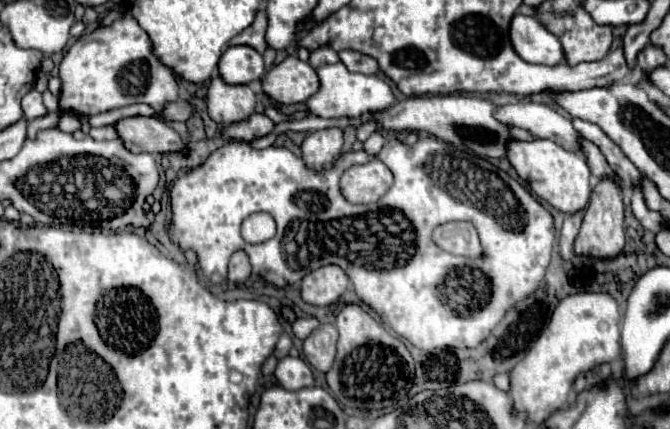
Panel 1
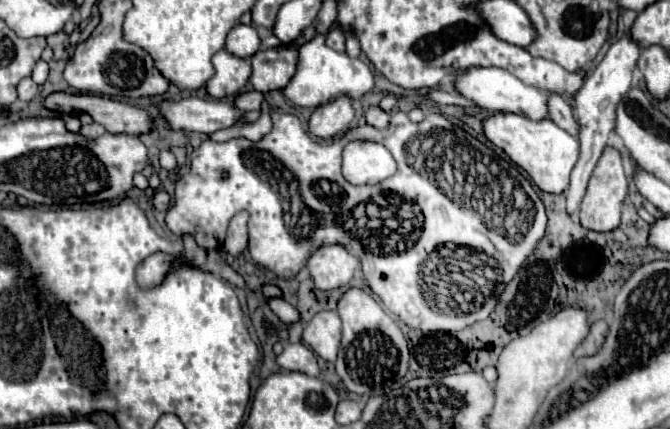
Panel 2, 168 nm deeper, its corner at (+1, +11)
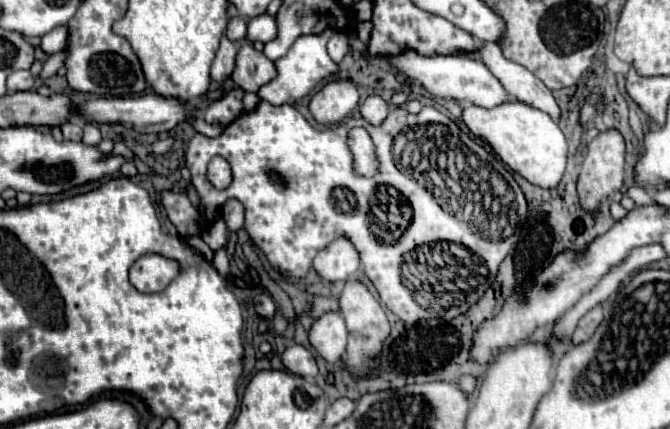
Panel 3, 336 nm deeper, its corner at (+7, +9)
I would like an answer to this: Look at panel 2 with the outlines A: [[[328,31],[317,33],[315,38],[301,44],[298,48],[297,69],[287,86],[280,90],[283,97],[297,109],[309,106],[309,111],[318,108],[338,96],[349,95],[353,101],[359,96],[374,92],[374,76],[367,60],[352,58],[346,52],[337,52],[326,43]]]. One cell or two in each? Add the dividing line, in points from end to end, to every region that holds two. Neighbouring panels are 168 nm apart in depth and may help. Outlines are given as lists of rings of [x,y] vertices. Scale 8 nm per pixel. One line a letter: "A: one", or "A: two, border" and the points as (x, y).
A: one

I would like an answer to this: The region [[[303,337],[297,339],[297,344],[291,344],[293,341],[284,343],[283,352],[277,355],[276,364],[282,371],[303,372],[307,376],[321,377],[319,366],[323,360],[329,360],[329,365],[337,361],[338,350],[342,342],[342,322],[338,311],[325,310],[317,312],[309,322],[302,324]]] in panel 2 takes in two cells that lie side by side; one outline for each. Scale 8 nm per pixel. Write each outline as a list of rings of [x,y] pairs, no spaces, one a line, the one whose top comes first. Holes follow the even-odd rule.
[[[337,310],[317,312],[309,322],[302,324],[302,328],[305,328],[305,330],[303,330],[303,337],[300,336],[300,340],[310,347],[310,350],[321,362],[329,360],[329,365],[332,365],[337,361],[338,350],[342,342],[342,322]]]
[[[297,339],[297,344],[291,344],[293,341],[284,343],[283,352],[277,355],[276,364],[282,371],[303,372],[307,376],[321,377],[319,373],[320,360],[310,347]]]

